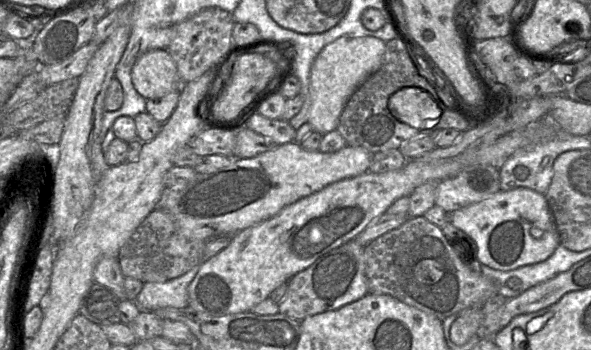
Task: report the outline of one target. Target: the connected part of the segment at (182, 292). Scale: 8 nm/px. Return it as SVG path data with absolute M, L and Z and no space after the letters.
M197 265L185 274L165 282L144 283L135 303L144 311L188 306L188 287L199 267L200 265Z

